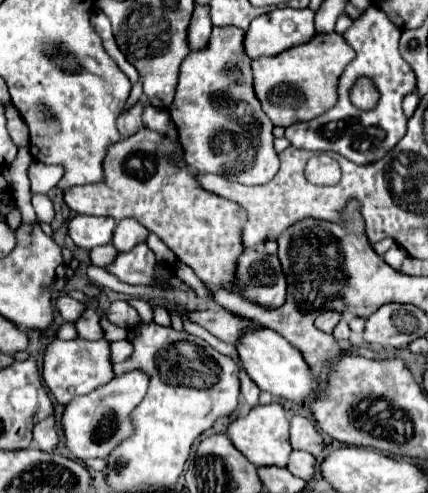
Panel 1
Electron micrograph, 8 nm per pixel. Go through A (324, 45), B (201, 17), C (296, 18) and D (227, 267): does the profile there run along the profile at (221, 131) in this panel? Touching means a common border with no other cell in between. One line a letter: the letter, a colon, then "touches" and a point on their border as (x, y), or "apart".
A: touches (258, 97)
B: touches (206, 43)
C: touches (245, 48)
D: touches (188, 165)

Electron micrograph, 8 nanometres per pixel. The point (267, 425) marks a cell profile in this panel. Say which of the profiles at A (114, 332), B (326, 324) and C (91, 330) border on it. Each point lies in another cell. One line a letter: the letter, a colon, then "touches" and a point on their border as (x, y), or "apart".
A: apart
B: apart
C: apart

